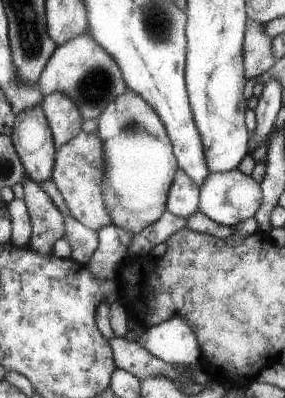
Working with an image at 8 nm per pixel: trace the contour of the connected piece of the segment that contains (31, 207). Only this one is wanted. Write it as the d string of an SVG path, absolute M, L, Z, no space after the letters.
M28 178L23 190L32 223L30 247L41 255L50 255L54 243L65 236L63 214L37 182Z

